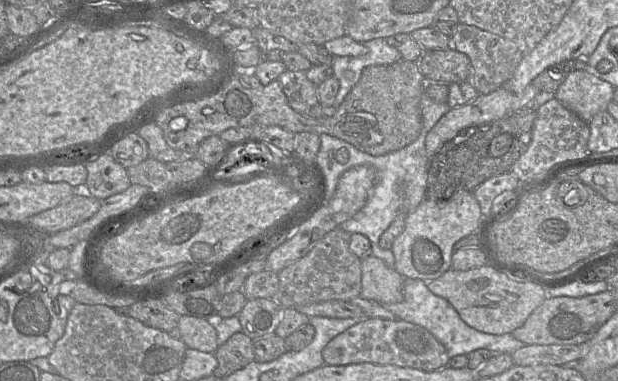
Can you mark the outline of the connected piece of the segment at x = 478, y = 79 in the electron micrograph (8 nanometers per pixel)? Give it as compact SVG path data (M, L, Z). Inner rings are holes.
M456 24L455 31L450 38L452 48L469 57L471 73L466 81L478 91L479 95L489 94L505 86L524 57L513 41L473 25Z

